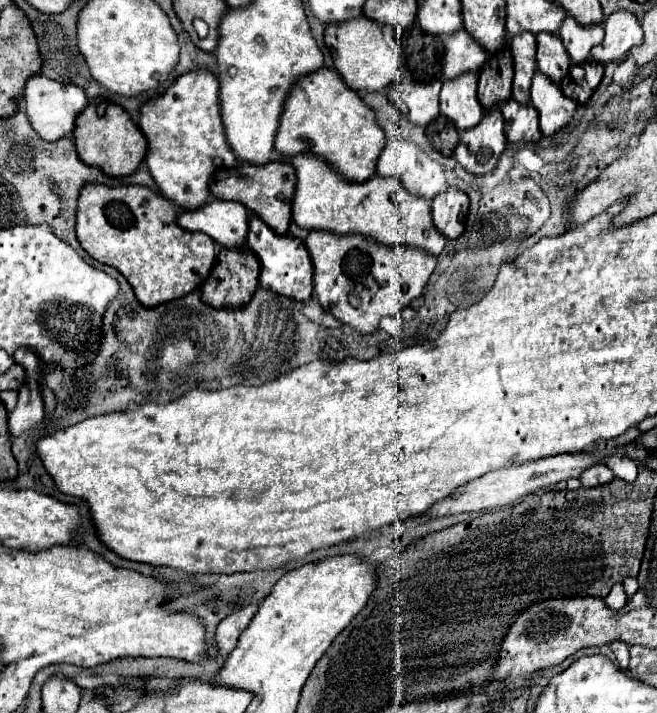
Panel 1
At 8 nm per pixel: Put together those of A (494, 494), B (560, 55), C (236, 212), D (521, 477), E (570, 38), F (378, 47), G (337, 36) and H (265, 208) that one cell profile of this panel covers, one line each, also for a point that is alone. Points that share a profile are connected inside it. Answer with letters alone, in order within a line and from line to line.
A D
B
C
E
F G
H

